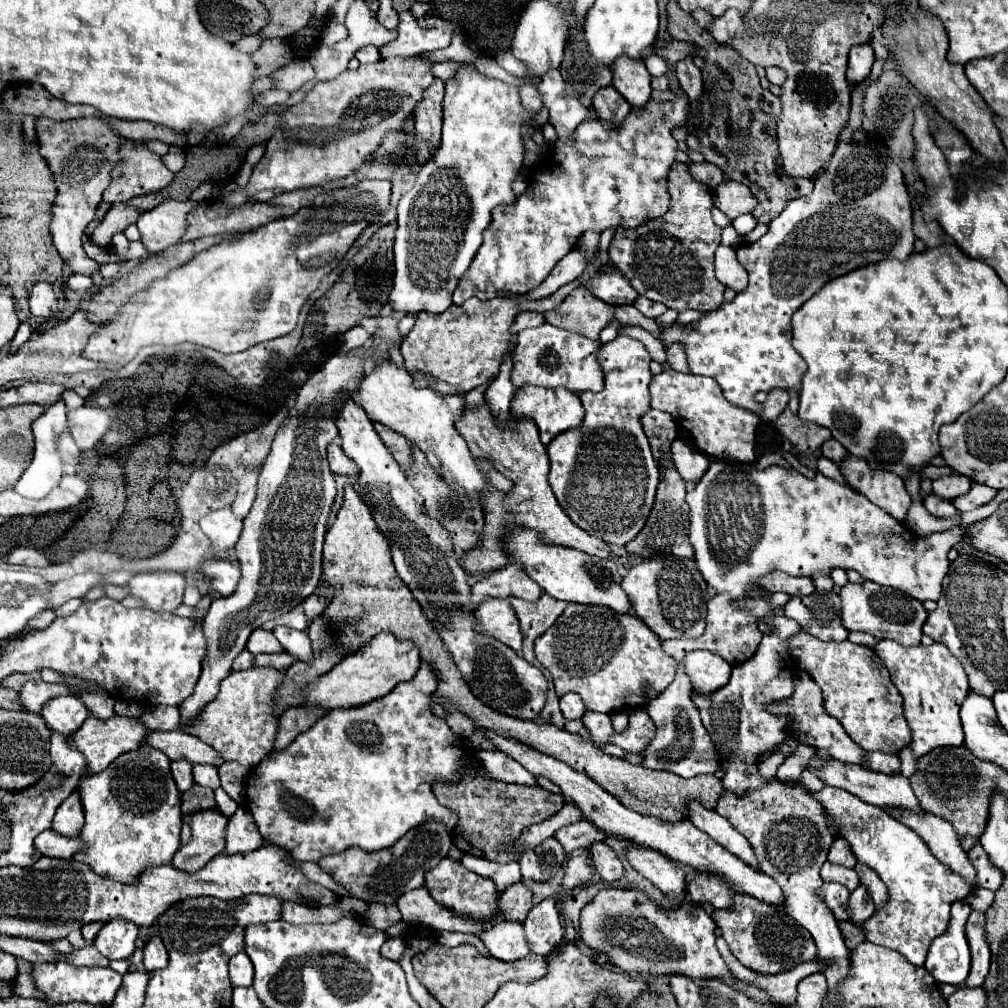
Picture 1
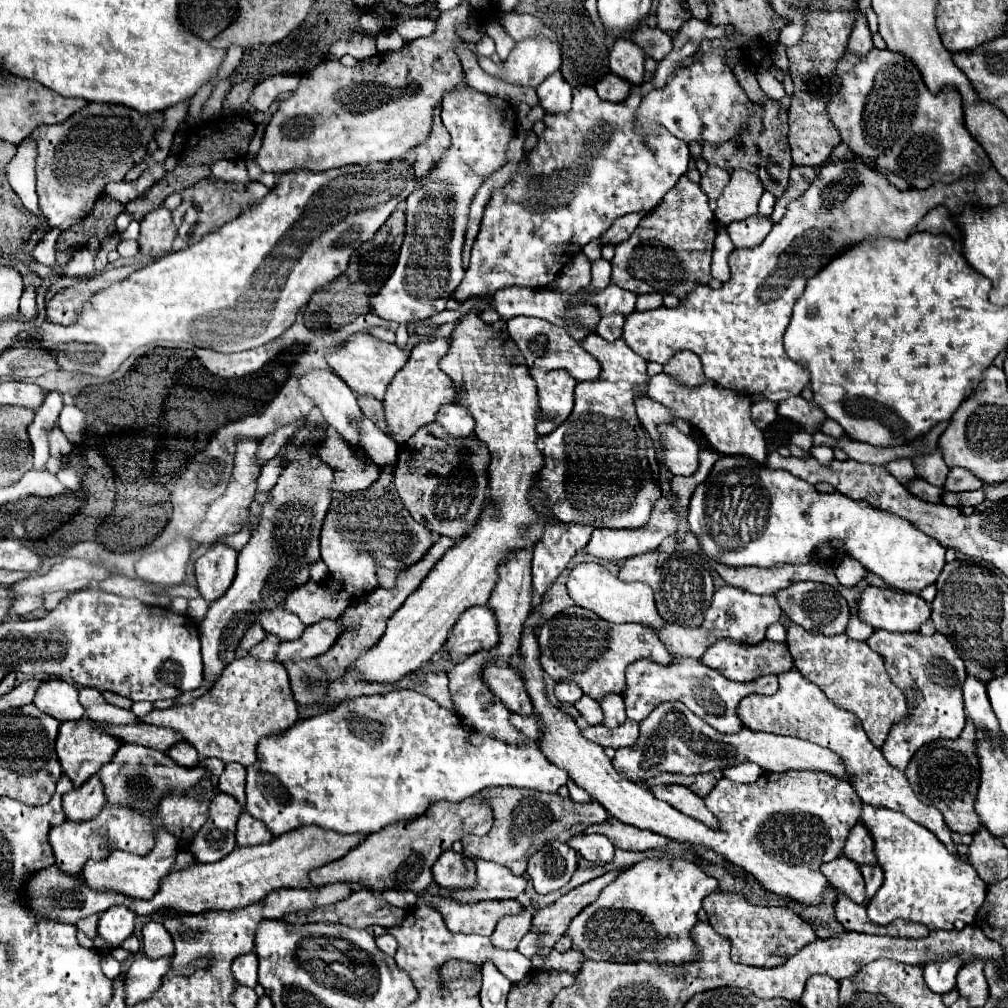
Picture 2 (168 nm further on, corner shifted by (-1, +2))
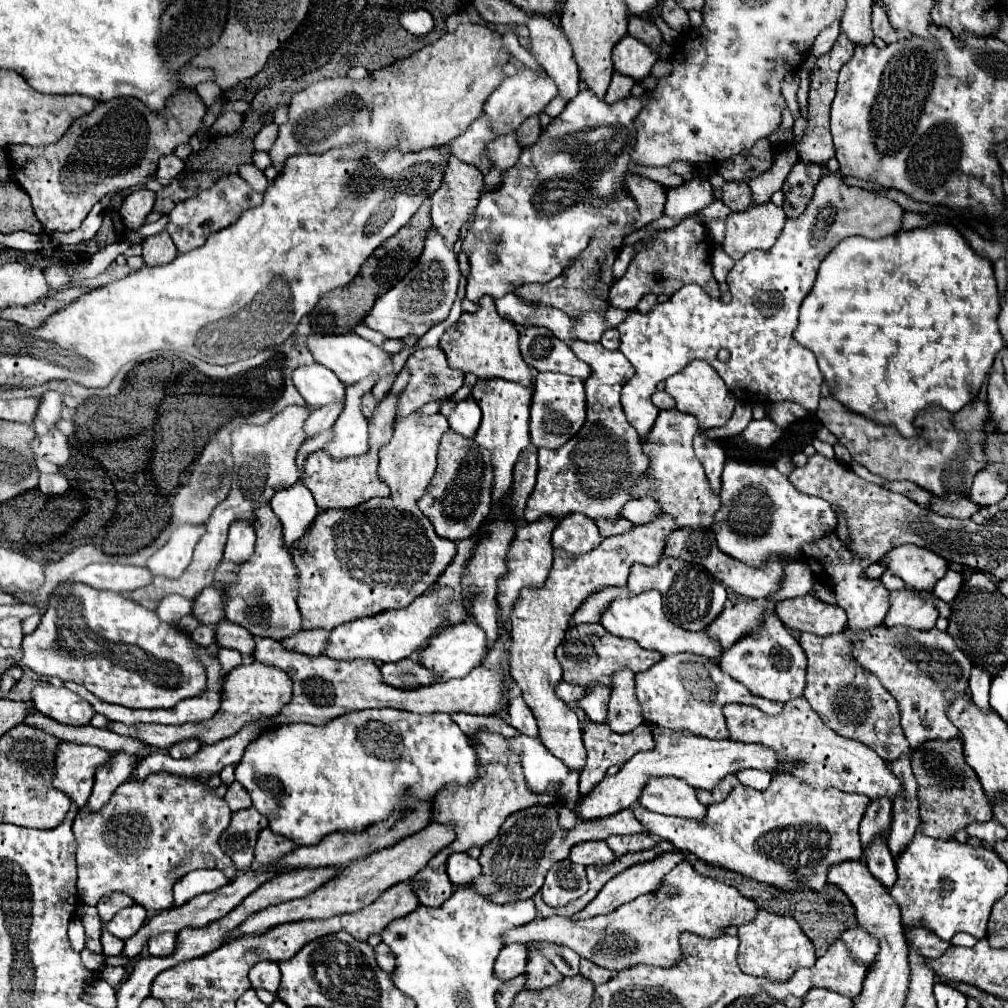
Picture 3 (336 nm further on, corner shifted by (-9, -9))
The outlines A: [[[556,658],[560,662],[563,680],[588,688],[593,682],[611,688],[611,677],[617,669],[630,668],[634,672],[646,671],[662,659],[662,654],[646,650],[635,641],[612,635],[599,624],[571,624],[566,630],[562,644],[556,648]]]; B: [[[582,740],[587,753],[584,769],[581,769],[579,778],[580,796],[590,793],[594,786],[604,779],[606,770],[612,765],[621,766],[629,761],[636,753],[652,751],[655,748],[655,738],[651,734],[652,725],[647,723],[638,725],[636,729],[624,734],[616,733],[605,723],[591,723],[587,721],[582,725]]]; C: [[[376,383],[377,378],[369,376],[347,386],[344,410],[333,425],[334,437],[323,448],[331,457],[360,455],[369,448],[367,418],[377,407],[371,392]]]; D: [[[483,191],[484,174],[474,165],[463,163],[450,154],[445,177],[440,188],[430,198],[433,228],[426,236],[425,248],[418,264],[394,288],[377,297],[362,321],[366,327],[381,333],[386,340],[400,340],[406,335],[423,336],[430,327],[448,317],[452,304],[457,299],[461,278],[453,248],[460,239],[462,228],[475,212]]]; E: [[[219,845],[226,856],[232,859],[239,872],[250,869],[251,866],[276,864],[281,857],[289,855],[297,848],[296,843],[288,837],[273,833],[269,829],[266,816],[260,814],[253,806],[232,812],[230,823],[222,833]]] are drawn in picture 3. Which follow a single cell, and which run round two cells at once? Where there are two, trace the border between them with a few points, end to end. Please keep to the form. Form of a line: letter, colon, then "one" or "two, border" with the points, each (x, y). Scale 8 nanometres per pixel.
A: one
B: one
C: two, border (370, 392), (368, 391), (360, 400), (360, 409), (366, 418)
D: two, border (433, 228), (441, 237), (442, 242), (452, 249)
E: two, border (268, 827), (266, 826), (257, 835), (252, 852), (253, 865)

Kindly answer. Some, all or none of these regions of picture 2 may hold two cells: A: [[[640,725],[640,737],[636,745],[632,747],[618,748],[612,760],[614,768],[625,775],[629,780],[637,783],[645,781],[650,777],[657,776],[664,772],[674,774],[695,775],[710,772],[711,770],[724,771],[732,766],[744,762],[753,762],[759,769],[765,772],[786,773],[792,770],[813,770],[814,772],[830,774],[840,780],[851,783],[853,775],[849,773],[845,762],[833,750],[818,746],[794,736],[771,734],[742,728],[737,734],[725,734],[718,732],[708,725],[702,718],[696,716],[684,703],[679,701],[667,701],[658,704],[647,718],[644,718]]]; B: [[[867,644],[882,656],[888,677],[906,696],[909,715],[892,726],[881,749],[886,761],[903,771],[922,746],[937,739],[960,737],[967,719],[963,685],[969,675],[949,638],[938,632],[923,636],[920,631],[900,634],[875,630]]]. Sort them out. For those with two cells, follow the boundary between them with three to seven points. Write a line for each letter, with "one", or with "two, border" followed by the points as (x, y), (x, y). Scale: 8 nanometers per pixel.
A: one
B: one

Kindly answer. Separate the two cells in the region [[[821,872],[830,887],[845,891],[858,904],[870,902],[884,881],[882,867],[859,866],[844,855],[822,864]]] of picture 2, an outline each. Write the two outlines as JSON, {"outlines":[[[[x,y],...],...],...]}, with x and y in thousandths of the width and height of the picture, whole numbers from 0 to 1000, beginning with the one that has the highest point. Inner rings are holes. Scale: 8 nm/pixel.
{"outlines":[[[[837,848],[825,855],[815,857],[814,865],[823,876],[823,880],[838,884],[847,895],[858,898],[858,875],[852,858],[848,858]]],[[[852,859],[856,874],[858,875],[858,896],[863,895],[877,874],[875,860],[870,859]]]]}

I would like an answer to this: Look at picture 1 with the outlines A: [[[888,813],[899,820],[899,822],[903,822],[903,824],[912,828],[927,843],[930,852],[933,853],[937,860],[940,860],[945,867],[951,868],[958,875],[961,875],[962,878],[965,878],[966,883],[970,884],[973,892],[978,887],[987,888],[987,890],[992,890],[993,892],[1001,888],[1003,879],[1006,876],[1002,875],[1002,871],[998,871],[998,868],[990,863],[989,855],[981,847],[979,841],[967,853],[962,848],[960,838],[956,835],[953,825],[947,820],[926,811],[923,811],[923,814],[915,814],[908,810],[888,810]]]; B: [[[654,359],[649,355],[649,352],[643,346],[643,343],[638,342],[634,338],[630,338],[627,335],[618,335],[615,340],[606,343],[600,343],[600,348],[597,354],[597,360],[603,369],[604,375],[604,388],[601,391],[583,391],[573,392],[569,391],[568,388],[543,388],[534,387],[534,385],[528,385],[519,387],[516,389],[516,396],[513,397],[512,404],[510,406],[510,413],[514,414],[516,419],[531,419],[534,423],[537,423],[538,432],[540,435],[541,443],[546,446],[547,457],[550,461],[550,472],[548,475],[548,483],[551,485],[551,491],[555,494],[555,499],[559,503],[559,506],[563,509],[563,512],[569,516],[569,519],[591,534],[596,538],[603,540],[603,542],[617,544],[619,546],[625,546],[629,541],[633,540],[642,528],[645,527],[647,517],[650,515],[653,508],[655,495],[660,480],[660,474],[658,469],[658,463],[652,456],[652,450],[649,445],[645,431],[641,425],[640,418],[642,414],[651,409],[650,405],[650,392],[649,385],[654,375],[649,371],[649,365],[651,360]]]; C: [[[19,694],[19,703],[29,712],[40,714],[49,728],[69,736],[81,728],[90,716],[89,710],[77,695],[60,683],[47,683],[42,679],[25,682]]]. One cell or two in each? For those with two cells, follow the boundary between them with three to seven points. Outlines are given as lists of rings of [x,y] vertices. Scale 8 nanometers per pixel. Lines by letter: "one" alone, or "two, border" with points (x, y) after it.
A: two, border (968, 853), (968, 859), (975, 870), (975, 883), (977, 887)
B: two, border (579, 393), (578, 398), (583, 408), (581, 421), (576, 426), (561, 431), (547, 446)
C: two, border (69, 694), (55, 695), (43, 705), (40, 713)

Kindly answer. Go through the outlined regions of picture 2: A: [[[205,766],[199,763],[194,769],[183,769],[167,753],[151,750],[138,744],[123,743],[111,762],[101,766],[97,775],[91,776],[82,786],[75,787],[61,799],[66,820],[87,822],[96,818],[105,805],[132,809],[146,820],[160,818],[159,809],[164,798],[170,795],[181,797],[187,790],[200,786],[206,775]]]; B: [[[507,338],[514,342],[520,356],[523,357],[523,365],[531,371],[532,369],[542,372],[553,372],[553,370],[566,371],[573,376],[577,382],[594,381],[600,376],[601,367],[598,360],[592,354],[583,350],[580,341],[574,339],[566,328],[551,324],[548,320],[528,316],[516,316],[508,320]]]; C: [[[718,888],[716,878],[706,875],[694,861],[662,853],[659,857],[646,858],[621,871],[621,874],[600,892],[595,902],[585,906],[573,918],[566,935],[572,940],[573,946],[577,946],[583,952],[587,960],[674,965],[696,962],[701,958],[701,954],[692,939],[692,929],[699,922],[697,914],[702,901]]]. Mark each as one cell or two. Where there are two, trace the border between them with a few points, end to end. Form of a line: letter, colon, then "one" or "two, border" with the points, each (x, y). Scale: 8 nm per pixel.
A: two, border (98, 775), (102, 790), (105, 804)
B: one
C: one

